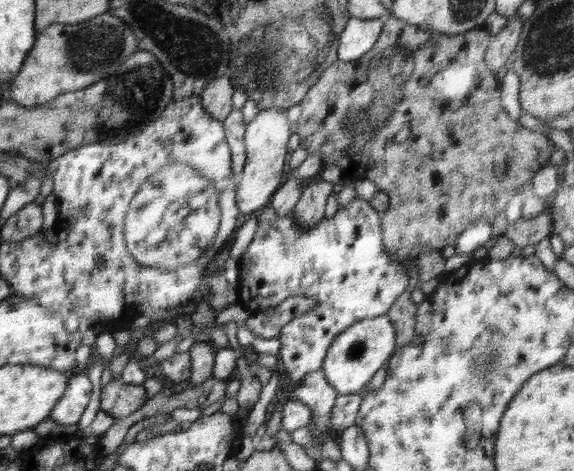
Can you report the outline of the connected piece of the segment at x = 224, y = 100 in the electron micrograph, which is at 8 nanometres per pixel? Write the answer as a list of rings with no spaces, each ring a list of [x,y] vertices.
[[[229,76],[212,80],[199,94],[204,110],[219,121],[224,120],[233,110],[231,103],[234,88]]]

